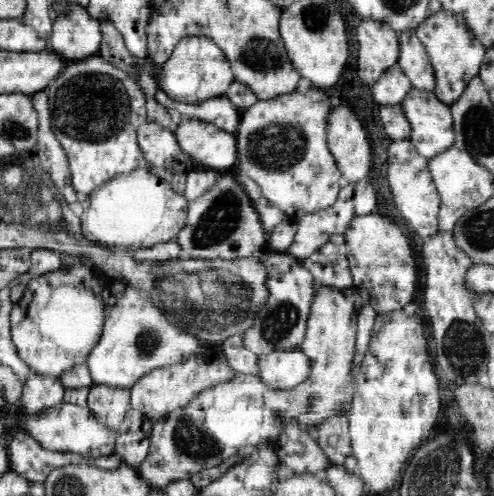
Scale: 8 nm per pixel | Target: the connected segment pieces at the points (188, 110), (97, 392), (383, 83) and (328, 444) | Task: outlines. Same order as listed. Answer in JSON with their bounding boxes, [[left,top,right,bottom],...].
[[154,88,241,133],[87,385,131,430],[372,64,413,105],[316,415,357,472]]

